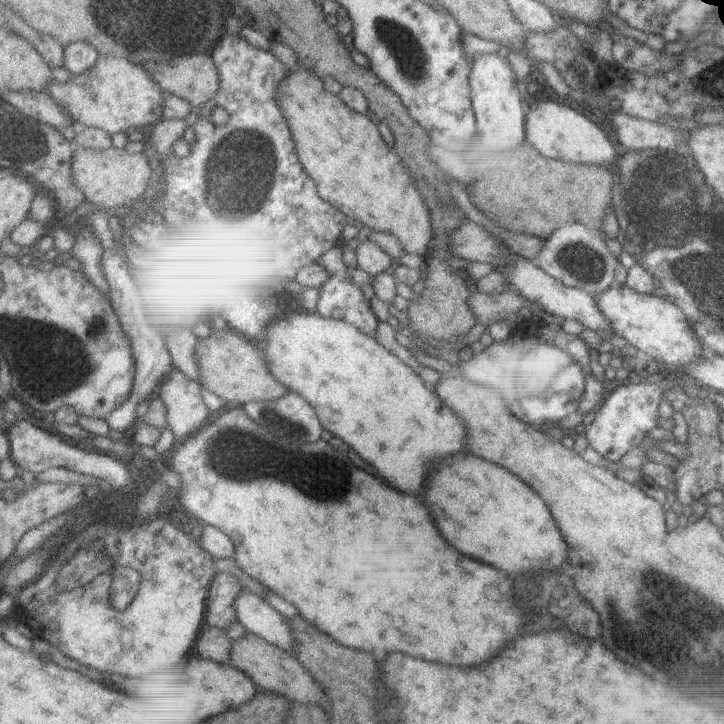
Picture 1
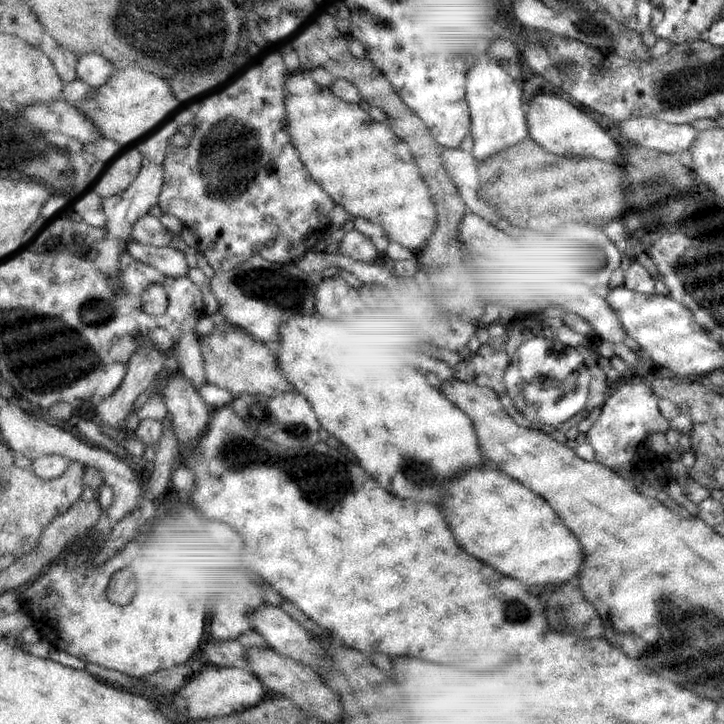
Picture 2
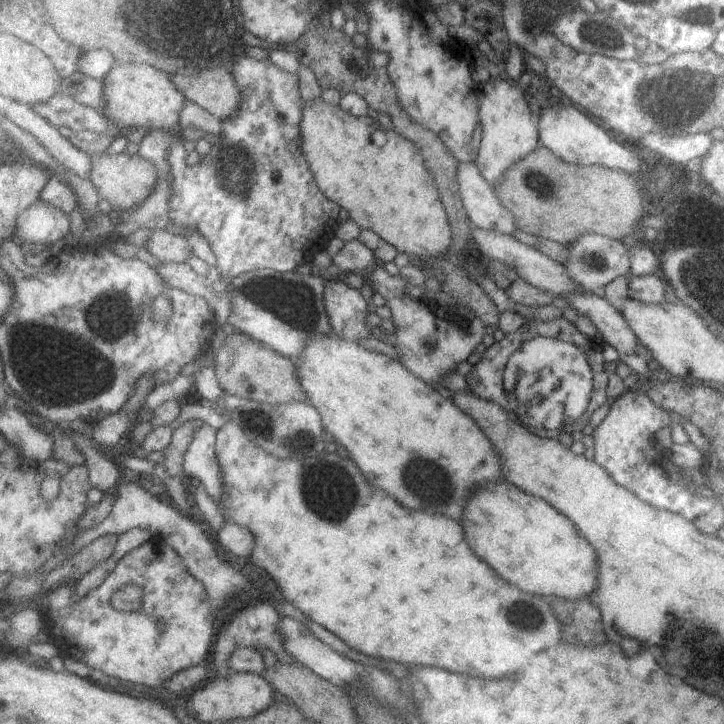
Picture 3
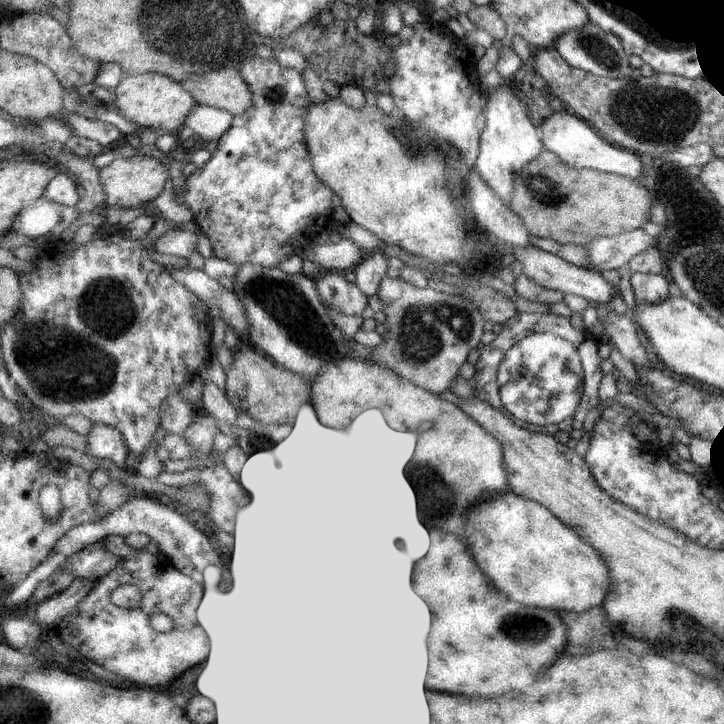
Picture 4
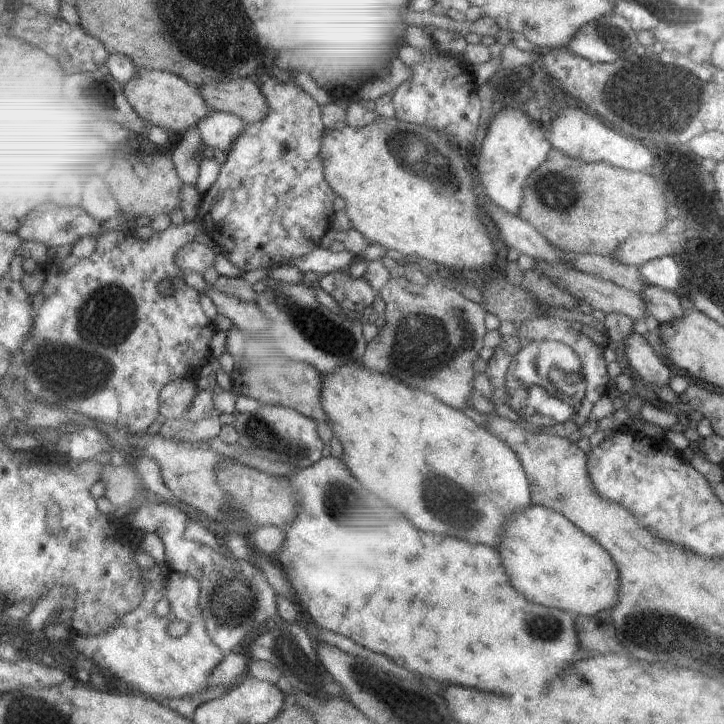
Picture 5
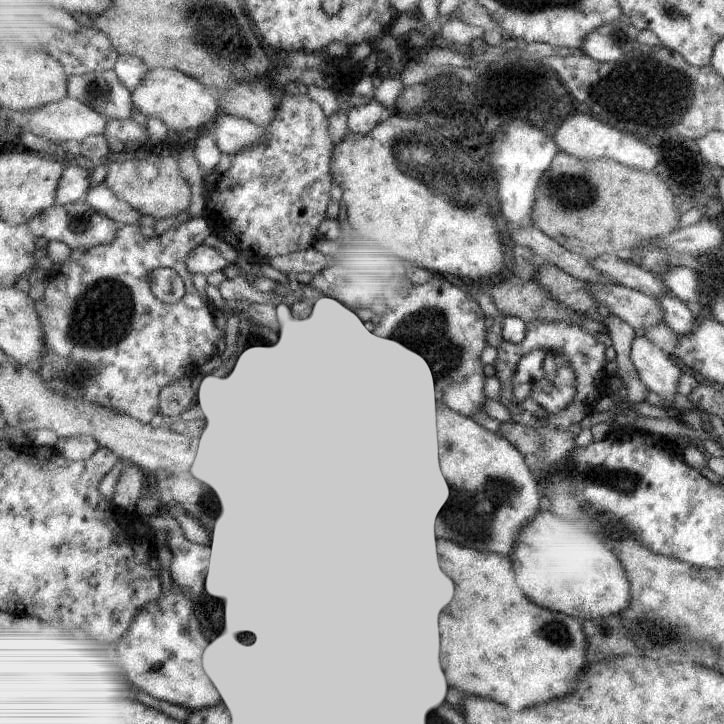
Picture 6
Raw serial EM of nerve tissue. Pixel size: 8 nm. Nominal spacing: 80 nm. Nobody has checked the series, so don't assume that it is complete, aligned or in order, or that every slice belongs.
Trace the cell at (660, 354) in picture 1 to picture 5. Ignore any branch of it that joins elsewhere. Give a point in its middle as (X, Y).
(694, 344)

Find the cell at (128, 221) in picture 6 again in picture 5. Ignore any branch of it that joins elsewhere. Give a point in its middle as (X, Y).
(98, 201)

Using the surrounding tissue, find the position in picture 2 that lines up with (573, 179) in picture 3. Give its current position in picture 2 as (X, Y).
(569, 173)

